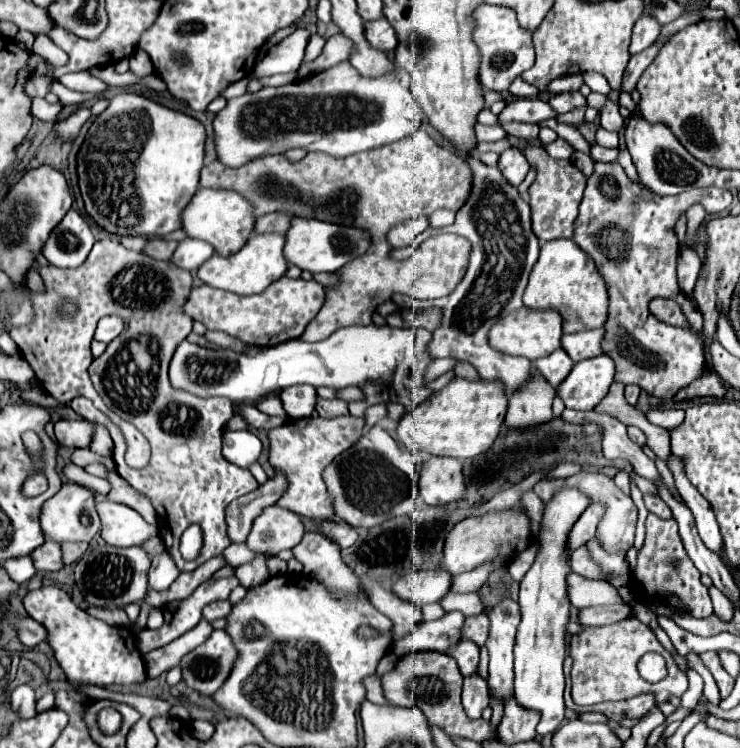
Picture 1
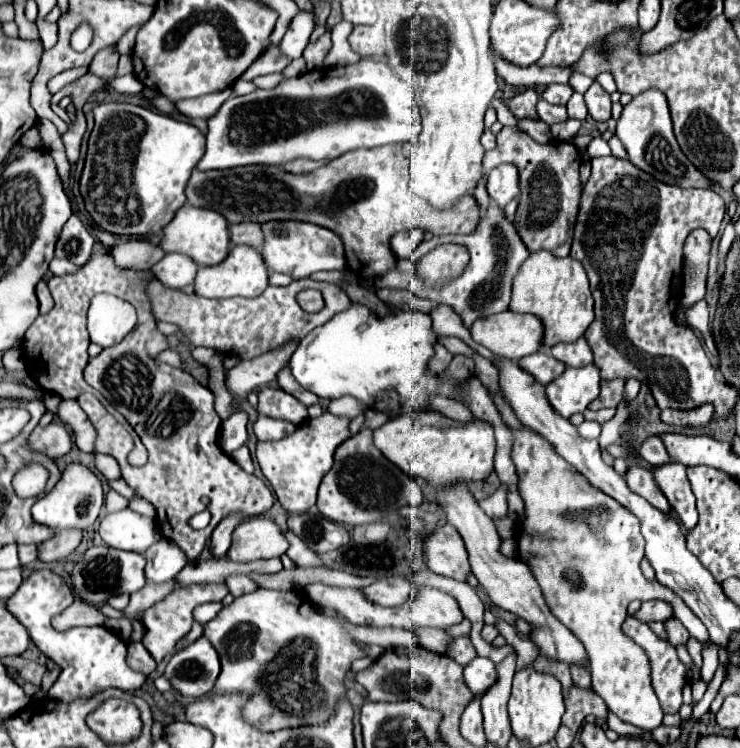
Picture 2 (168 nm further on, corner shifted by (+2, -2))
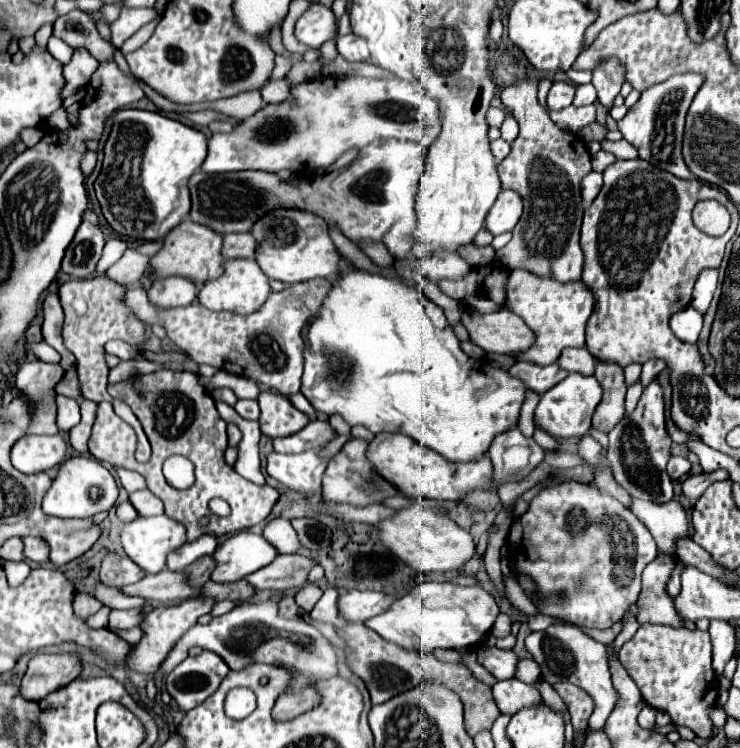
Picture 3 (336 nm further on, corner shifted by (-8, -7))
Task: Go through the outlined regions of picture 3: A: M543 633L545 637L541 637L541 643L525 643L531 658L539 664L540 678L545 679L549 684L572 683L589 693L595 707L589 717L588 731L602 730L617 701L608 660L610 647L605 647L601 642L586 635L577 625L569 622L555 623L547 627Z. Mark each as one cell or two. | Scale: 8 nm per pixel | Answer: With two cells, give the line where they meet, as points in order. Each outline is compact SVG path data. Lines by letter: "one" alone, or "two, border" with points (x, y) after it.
A: one

